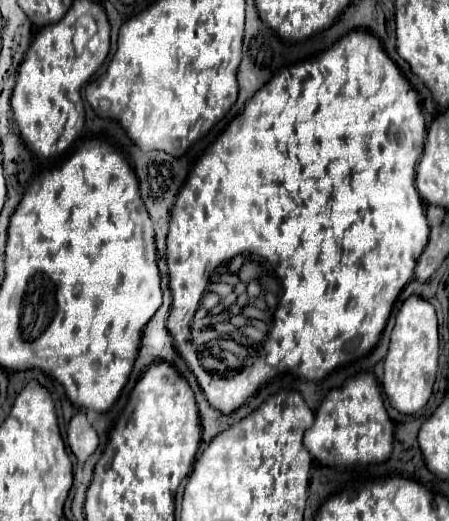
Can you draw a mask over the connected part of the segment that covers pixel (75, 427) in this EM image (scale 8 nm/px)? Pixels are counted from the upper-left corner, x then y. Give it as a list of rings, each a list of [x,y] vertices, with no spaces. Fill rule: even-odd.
[[[77,411],[67,429],[67,443],[71,453],[77,457],[77,463],[85,463],[97,449],[99,439],[83,411]]]

